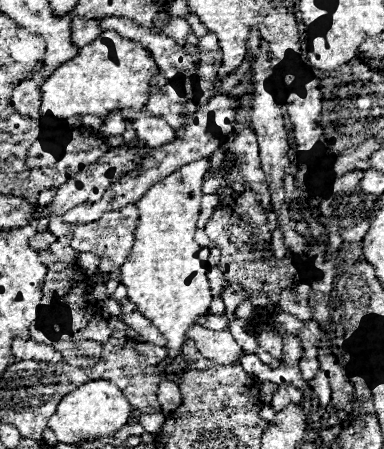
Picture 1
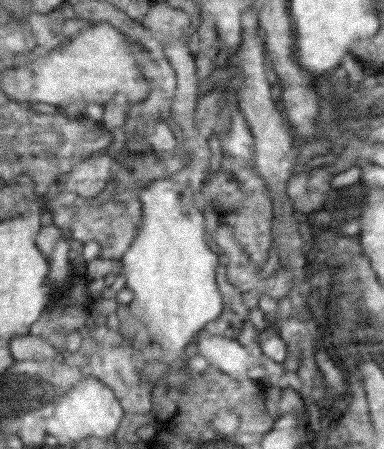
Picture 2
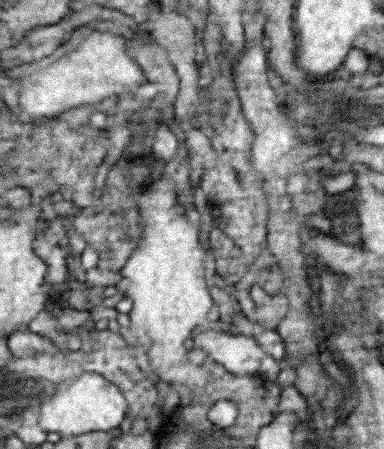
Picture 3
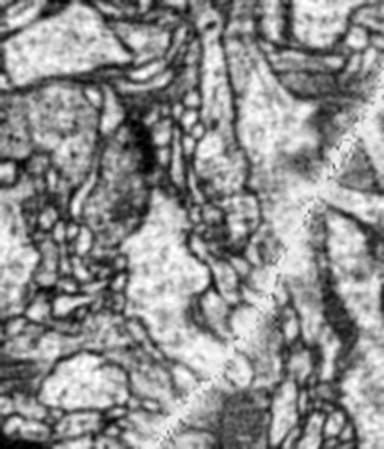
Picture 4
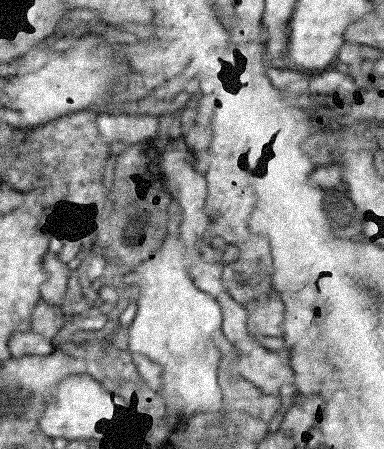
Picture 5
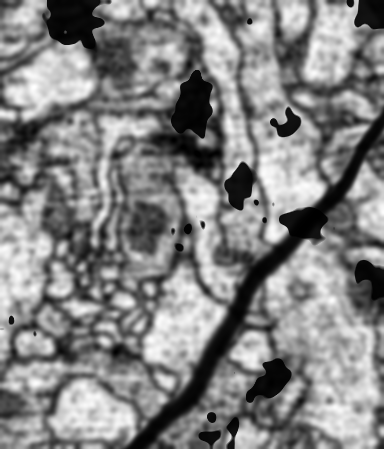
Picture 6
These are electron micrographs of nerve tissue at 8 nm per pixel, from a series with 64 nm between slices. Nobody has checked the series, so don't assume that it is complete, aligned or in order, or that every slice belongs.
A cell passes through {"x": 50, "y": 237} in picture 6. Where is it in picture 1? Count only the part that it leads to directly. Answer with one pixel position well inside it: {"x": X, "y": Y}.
{"x": 6, "y": 278}

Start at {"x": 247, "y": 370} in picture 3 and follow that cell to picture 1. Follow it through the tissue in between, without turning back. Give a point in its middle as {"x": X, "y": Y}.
{"x": 219, "y": 346}

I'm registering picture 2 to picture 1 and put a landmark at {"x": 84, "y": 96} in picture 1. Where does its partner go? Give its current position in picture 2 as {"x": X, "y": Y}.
{"x": 81, "y": 87}

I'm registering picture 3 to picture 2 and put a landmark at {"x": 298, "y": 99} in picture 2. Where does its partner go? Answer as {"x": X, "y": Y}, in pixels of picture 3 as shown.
{"x": 301, "y": 101}

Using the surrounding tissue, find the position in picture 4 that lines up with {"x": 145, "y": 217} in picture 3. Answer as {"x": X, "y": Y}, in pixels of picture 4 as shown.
{"x": 140, "y": 198}

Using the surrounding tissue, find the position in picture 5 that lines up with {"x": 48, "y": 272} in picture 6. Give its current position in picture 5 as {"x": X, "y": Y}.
{"x": 42, "y": 271}

